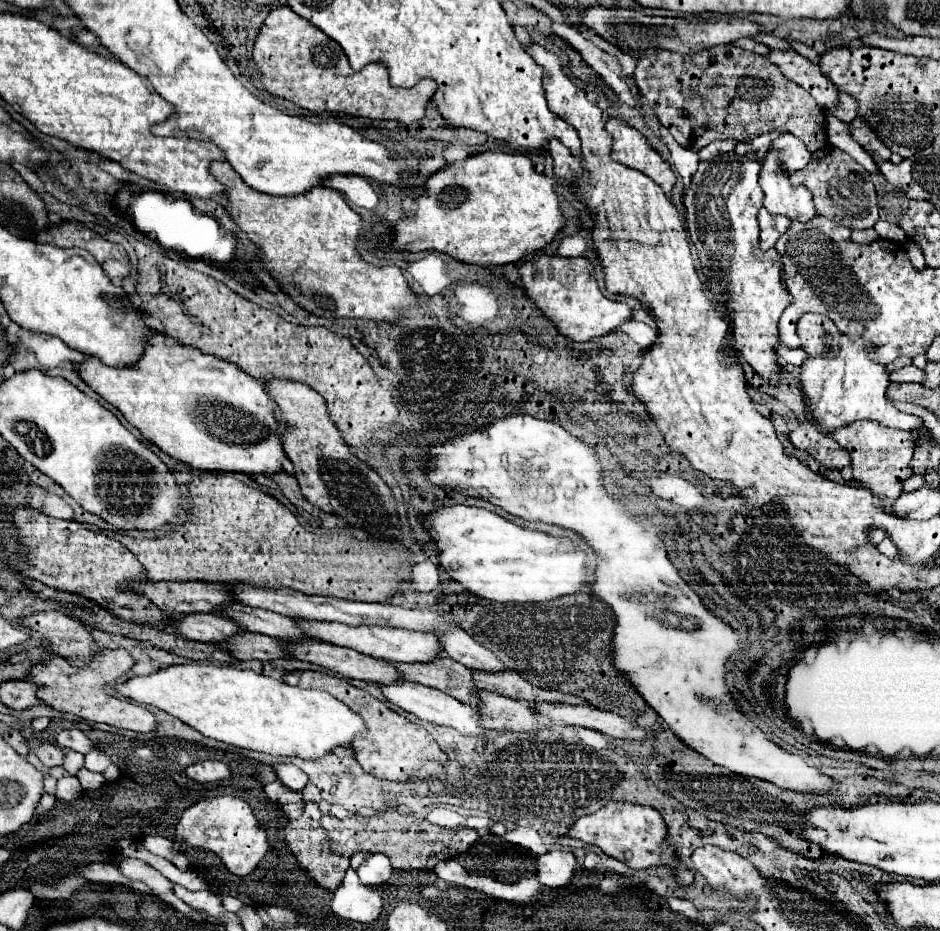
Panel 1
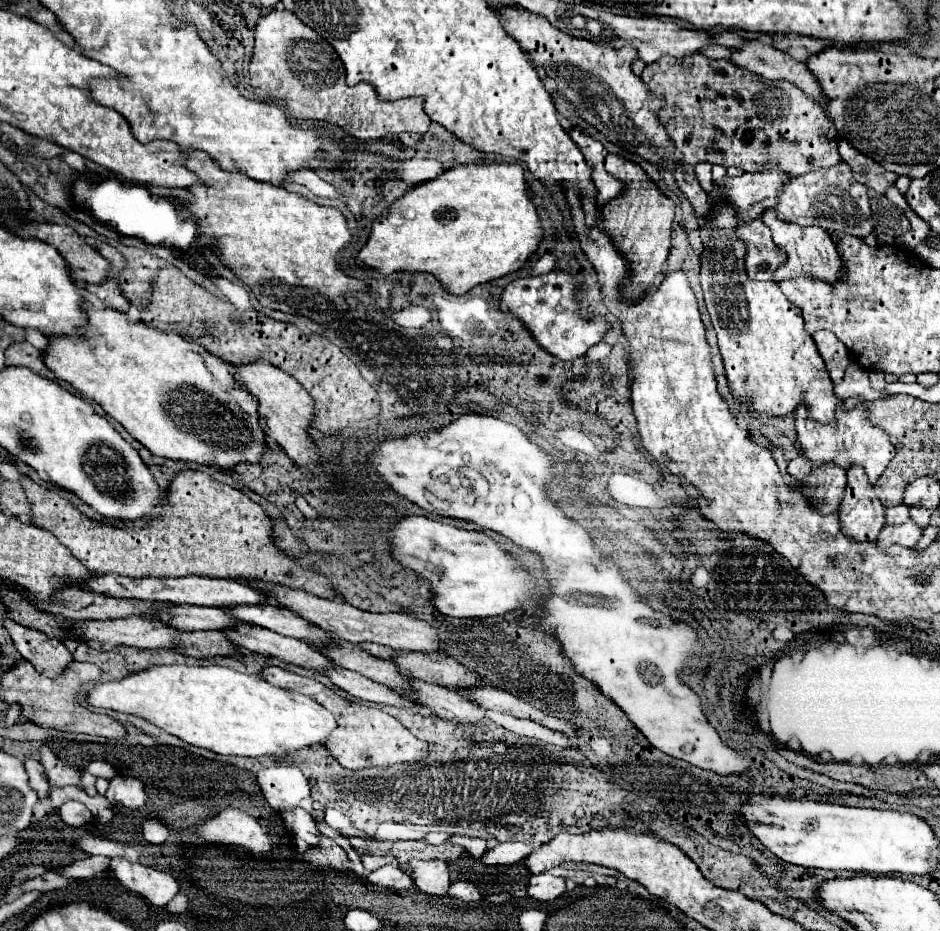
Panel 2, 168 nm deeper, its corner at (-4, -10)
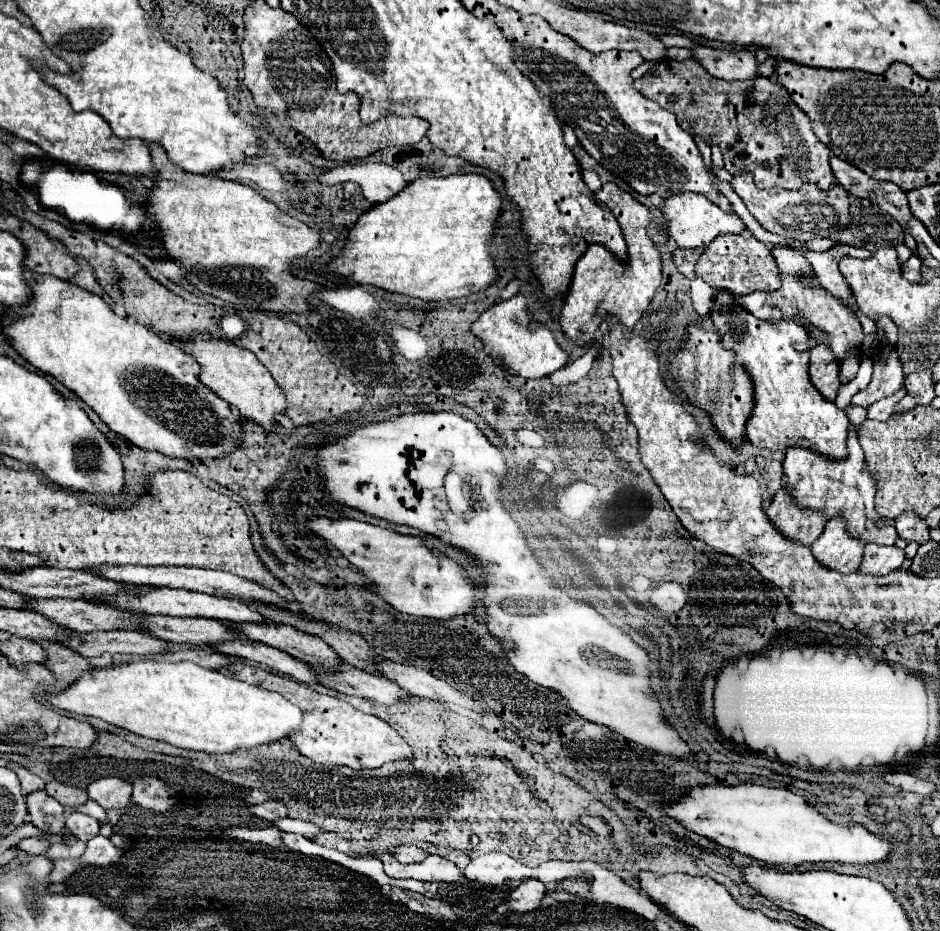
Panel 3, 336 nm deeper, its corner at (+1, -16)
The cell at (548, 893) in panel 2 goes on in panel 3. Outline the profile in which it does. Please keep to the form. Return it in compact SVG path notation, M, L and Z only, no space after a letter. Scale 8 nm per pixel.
M525 880L509 894L509 908L515 912L531 912L541 906L545 898L545 886L539 880Z

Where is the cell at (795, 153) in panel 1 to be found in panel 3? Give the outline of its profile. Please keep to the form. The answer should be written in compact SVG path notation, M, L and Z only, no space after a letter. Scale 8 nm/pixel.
M681 192L665 198L667 210L663 212L663 228L677 242L679 248L697 248L709 244L719 234L743 234L747 230L745 222L731 210L719 208L715 202L707 200L707 196L697 192Z

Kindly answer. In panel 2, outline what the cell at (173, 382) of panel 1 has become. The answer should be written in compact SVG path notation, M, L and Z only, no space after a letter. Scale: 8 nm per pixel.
M86 302L84 312L88 316L84 328L66 336L48 336L48 348L44 350L42 360L58 380L70 382L86 398L98 402L108 416L118 420L132 438L156 456L200 462L222 470L232 470L238 462L260 460L266 442L258 422L258 402L236 384L234 374L228 372L224 360L176 332L162 332L144 322L130 322L128 314L114 308L100 310Z

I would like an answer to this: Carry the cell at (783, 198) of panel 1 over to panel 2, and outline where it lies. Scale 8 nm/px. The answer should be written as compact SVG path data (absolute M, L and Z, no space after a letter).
M766 210L764 216L762 216L764 224L770 228L772 232L772 238L776 242L776 246L780 246L788 260L786 264L782 264L774 276L772 276L772 282L782 282L782 280L792 280L792 278L798 278L798 276L806 276L806 278L816 278L820 282L828 282L828 284L834 284L834 282L840 282L842 280L842 260L830 240L830 234L816 228L816 226L798 226L798 224L786 224L786 222L780 222L774 214L774 210Z

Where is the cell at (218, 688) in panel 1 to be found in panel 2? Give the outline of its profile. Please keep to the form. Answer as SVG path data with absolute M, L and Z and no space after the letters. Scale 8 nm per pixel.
M166 664L150 666L140 672L132 672L122 680L102 682L86 690L86 702L96 708L108 708L124 714L144 718L146 722L162 728L164 732L178 736L180 740L212 750L216 754L234 754L234 756L272 756L286 754L306 748L310 744L322 744L324 738L336 728L334 716L324 710L316 700L268 684L264 678L236 672L224 666L186 666L186 664Z

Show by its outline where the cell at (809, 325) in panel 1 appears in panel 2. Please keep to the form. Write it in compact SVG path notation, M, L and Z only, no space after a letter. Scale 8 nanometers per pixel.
M820 330L820 332L814 332L812 334L816 346L818 346L818 352L826 364L826 370L832 378L834 384L838 384L842 378L844 378L844 372L846 368L854 362L850 350L836 338L836 334L832 332L826 332L826 330Z

